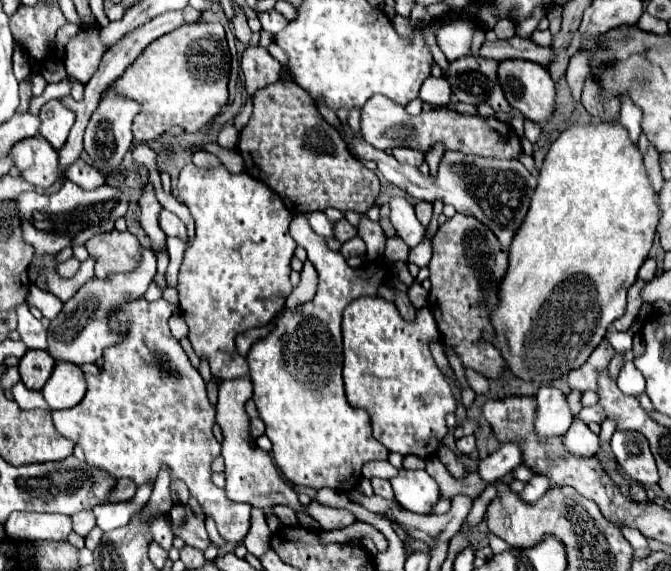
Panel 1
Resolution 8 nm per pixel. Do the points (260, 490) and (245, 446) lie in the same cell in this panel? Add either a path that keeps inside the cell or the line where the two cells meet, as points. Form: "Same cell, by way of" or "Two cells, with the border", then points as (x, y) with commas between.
Same cell, by way of (261, 489)

